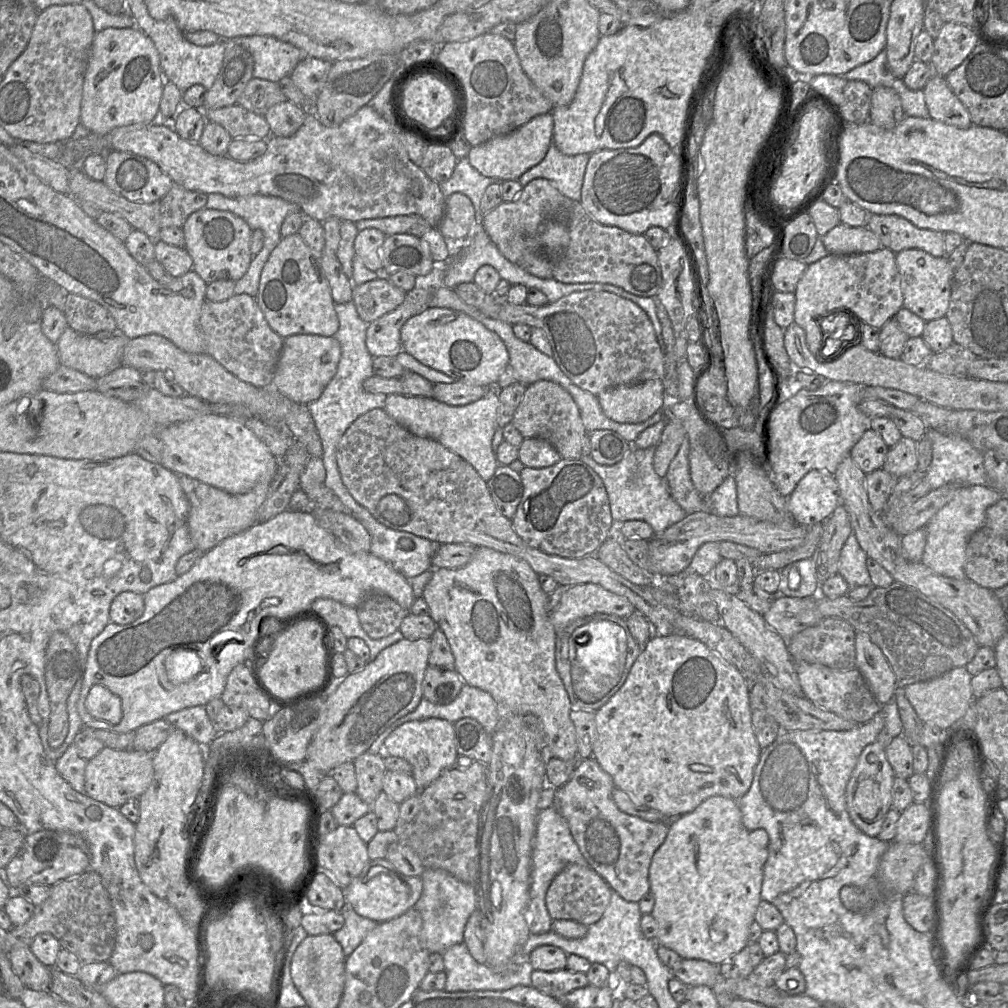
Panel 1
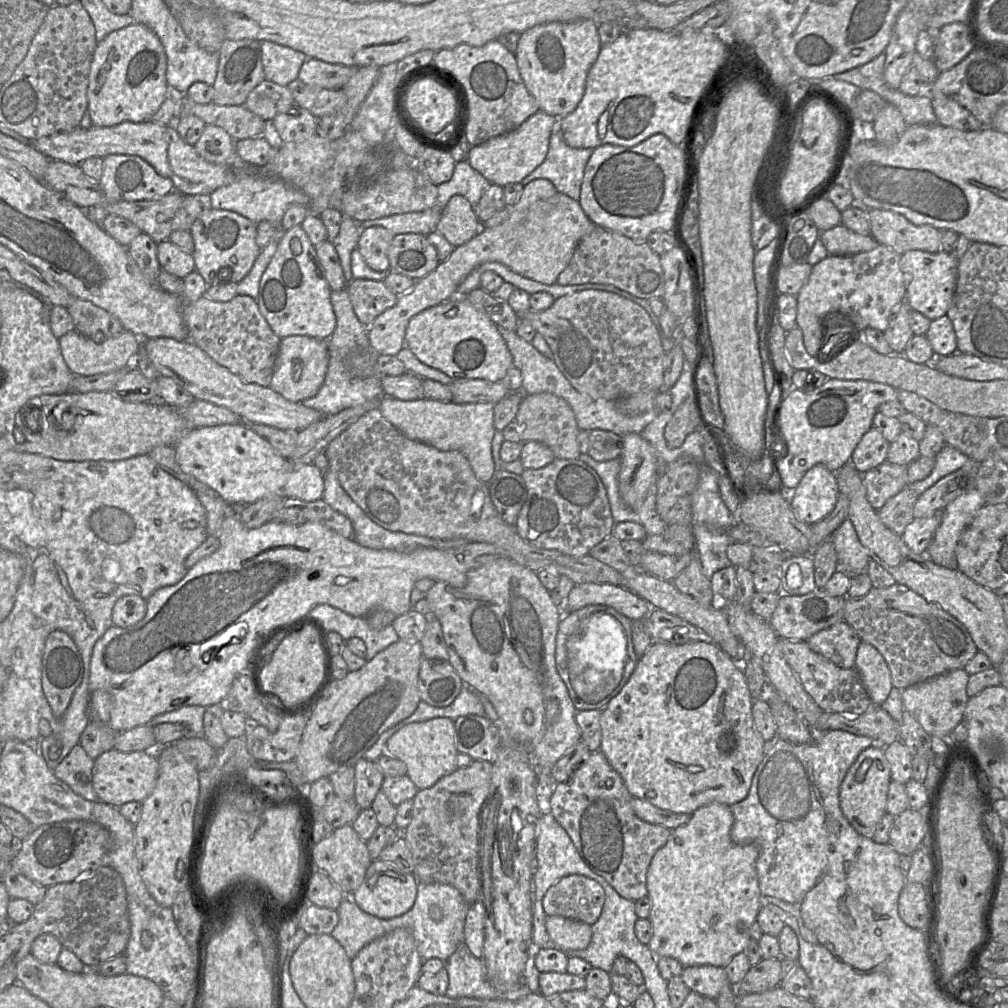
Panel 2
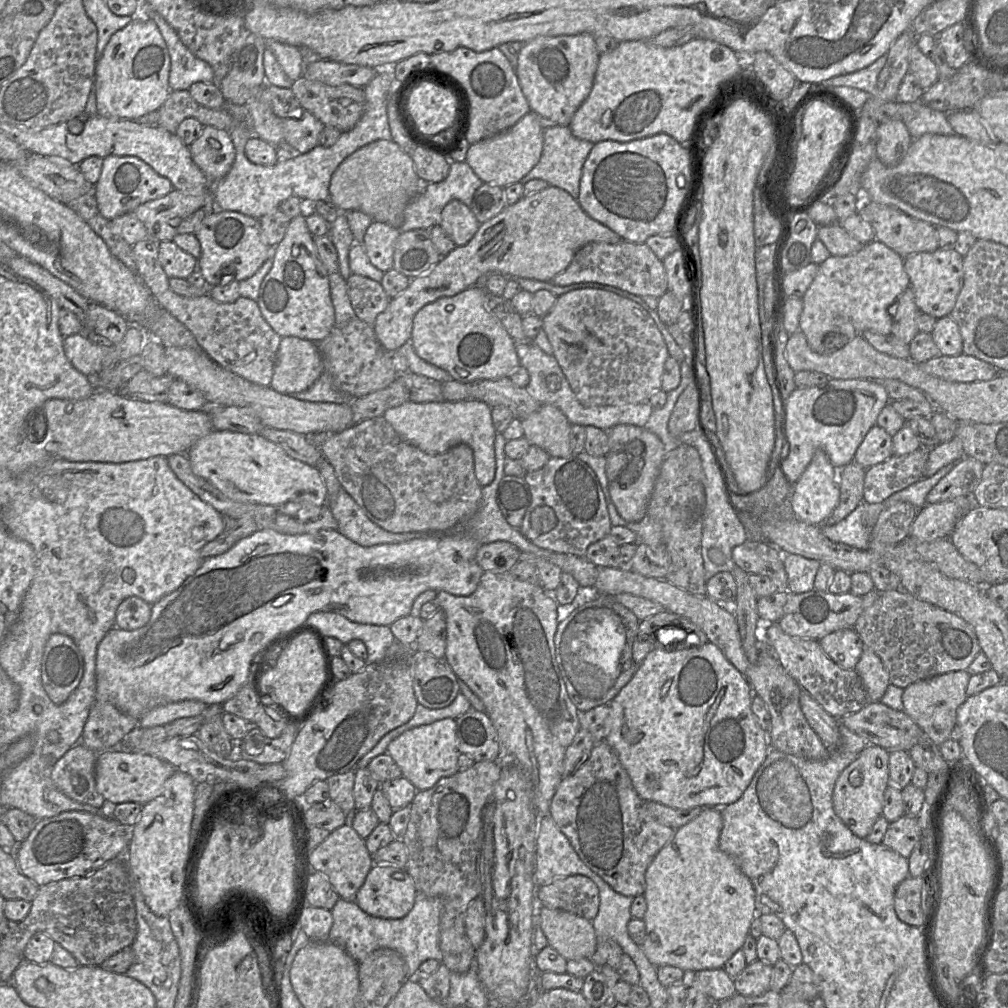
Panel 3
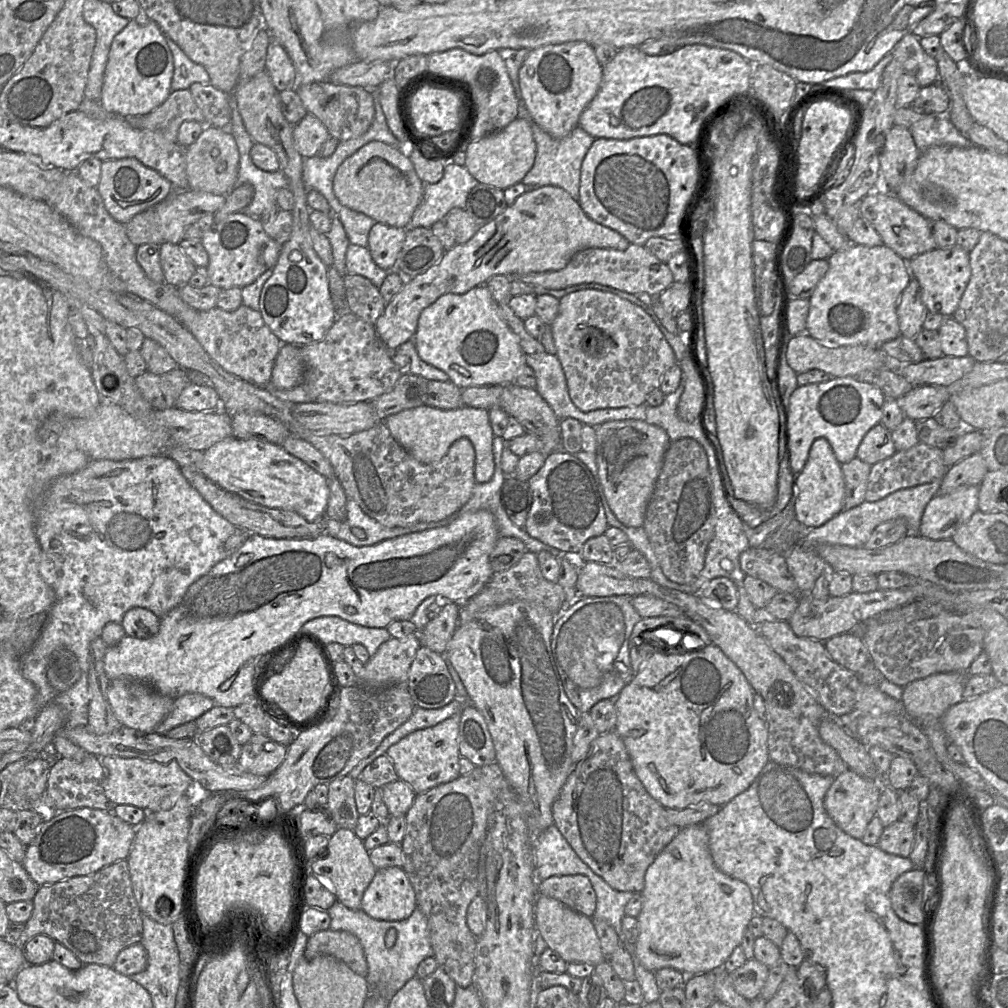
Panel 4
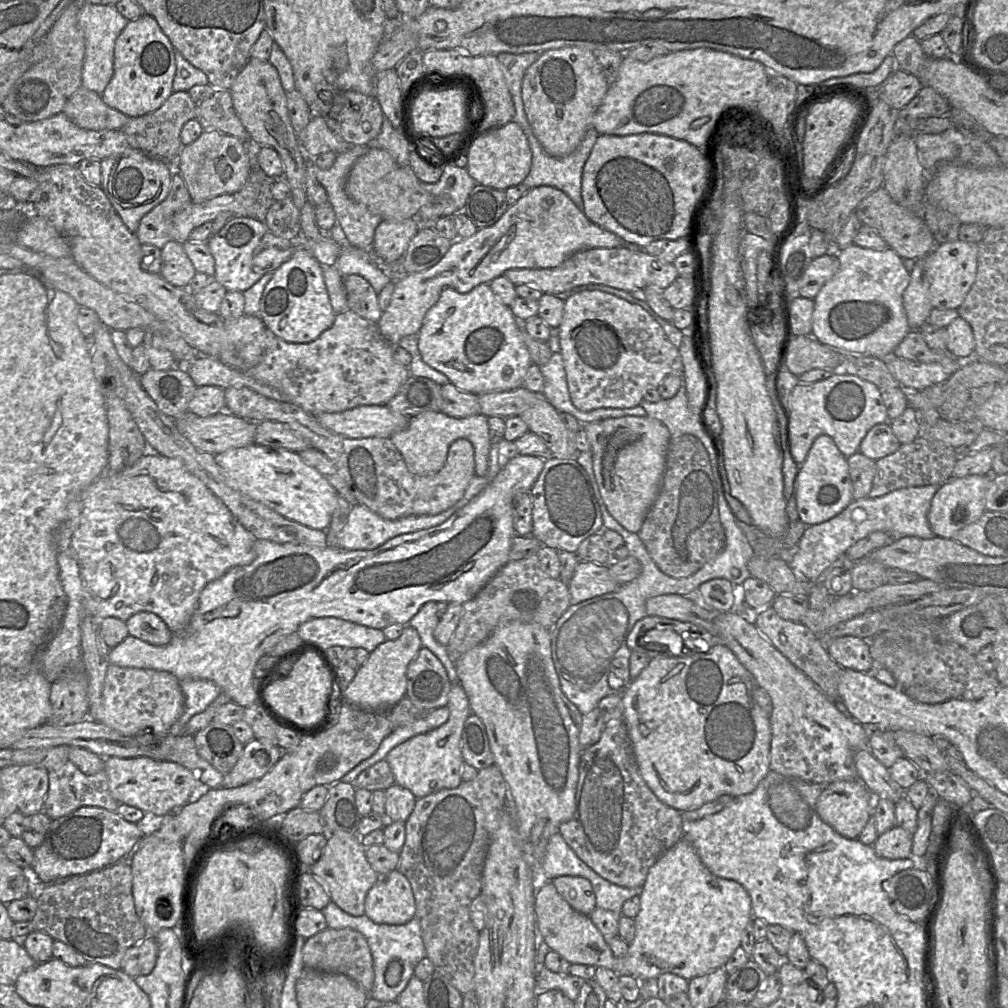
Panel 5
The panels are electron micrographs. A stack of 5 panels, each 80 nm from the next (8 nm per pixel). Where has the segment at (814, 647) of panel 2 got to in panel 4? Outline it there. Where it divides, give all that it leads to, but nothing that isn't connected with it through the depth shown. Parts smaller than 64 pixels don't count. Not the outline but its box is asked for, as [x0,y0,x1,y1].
[823,632,870,674]

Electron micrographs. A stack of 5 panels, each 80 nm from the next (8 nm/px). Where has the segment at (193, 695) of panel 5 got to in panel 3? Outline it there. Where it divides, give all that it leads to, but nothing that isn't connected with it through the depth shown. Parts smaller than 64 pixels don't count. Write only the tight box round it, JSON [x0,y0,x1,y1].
[139,700,207,728]

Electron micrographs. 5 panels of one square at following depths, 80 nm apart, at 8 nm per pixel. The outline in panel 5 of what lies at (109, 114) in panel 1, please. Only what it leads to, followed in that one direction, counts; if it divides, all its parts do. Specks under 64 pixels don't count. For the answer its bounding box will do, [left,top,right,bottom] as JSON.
[101,14,175,118]

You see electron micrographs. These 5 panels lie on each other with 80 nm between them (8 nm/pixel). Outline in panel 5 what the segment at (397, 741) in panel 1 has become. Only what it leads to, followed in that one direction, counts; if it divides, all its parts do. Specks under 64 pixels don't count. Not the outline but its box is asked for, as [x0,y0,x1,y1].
[386,684,472,798]

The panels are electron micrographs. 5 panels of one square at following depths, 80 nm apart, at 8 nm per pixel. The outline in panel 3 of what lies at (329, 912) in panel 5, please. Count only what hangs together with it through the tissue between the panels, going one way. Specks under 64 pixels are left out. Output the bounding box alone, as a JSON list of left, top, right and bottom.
[328,892,442,980]

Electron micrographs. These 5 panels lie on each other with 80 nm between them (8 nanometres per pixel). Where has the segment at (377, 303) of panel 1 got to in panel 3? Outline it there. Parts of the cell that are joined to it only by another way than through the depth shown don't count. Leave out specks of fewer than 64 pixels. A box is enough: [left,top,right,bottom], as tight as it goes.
[346,273,391,326]

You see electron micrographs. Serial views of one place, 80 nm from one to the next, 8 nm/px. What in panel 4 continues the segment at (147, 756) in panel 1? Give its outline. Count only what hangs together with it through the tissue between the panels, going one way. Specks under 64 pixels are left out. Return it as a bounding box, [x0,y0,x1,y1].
[101,756,194,812]

